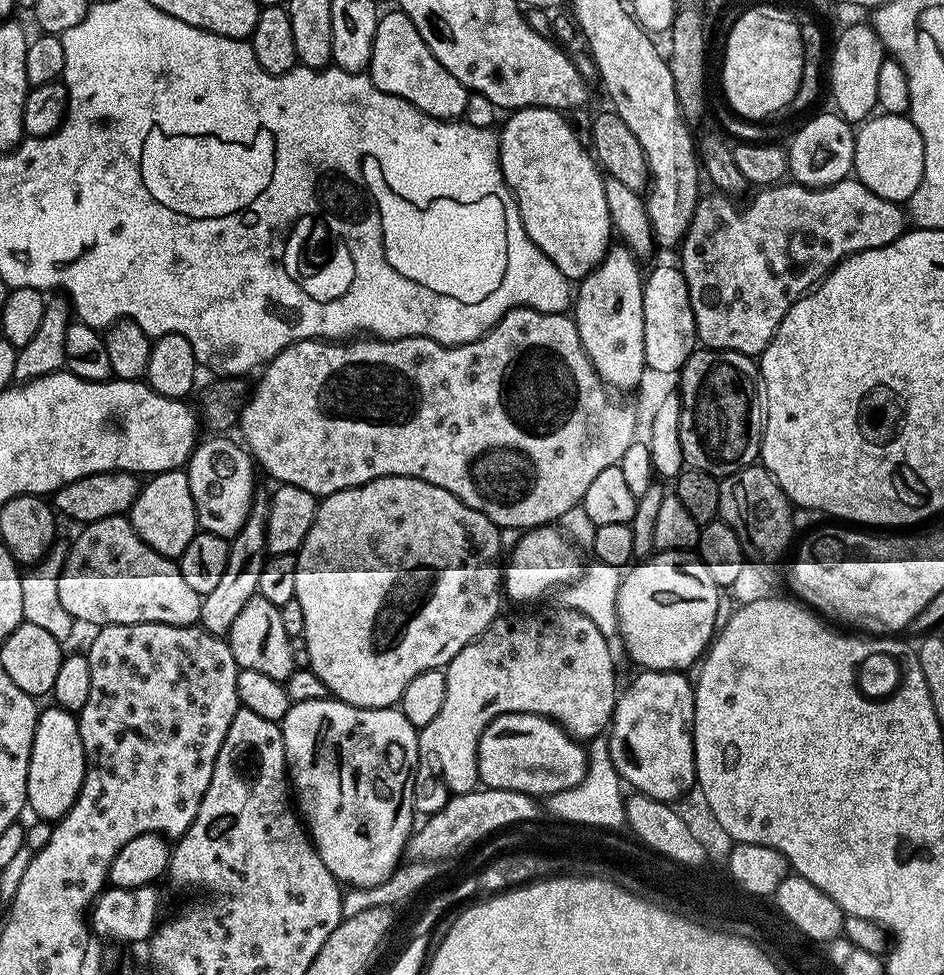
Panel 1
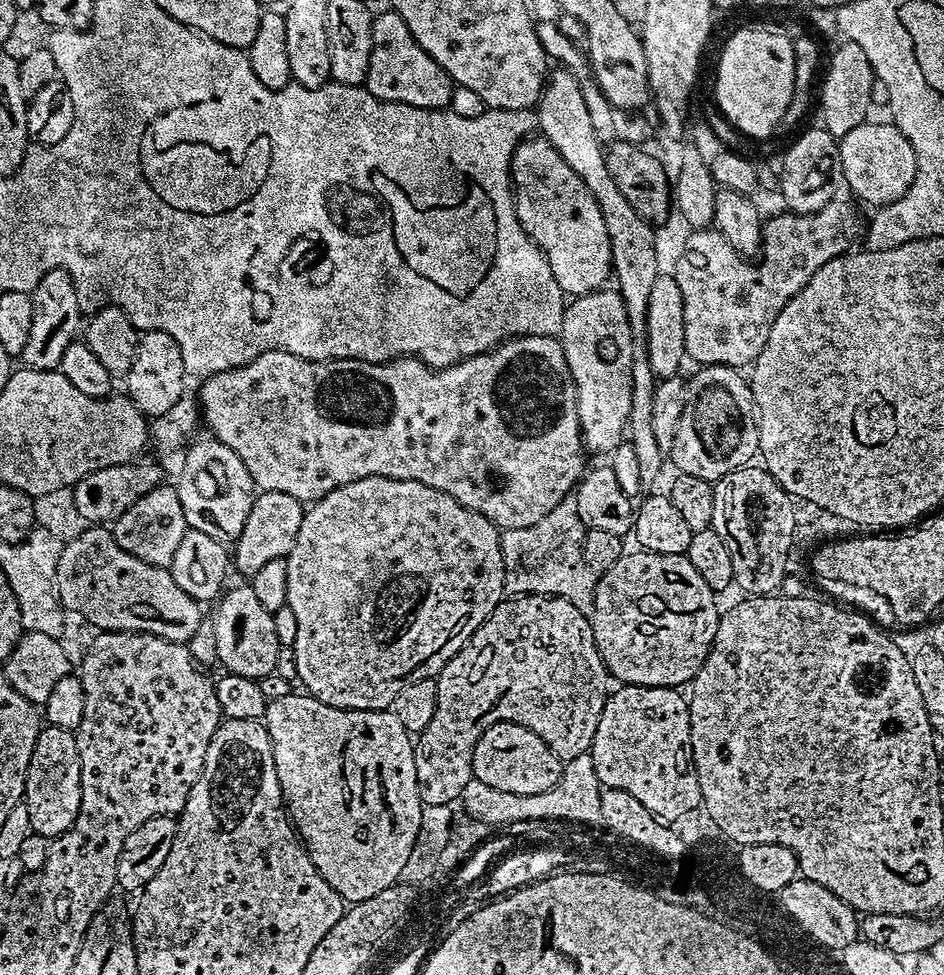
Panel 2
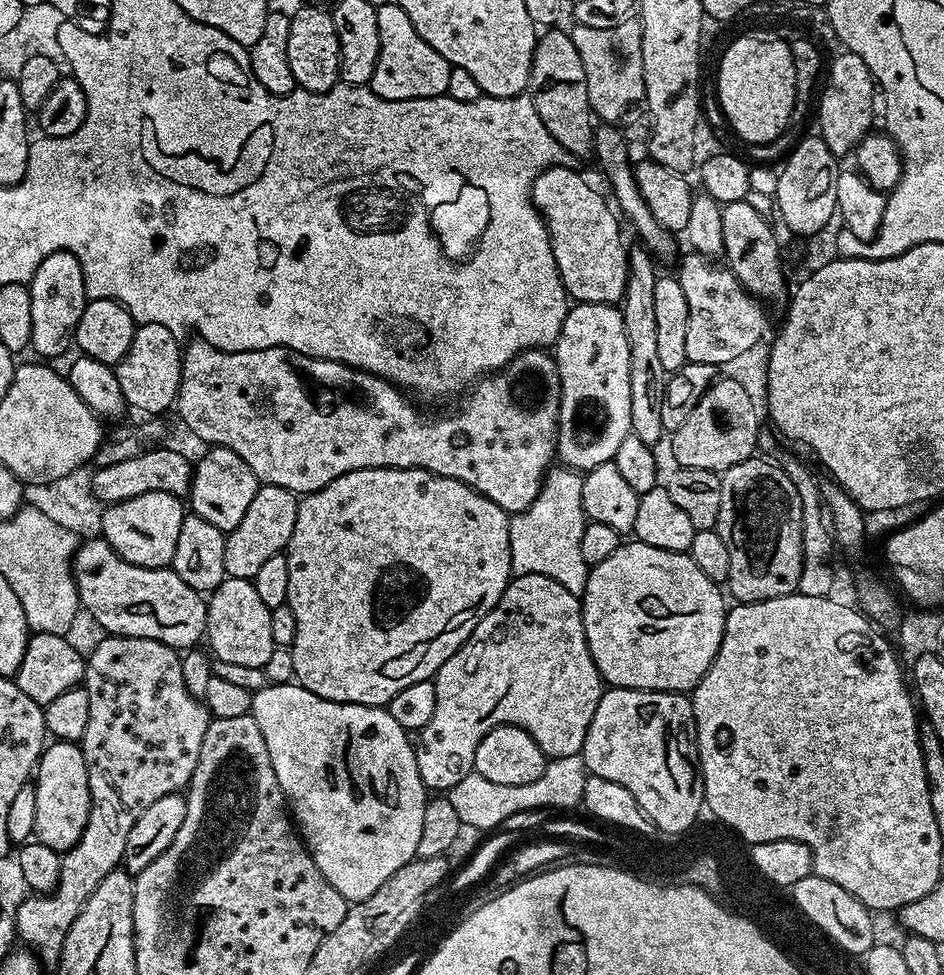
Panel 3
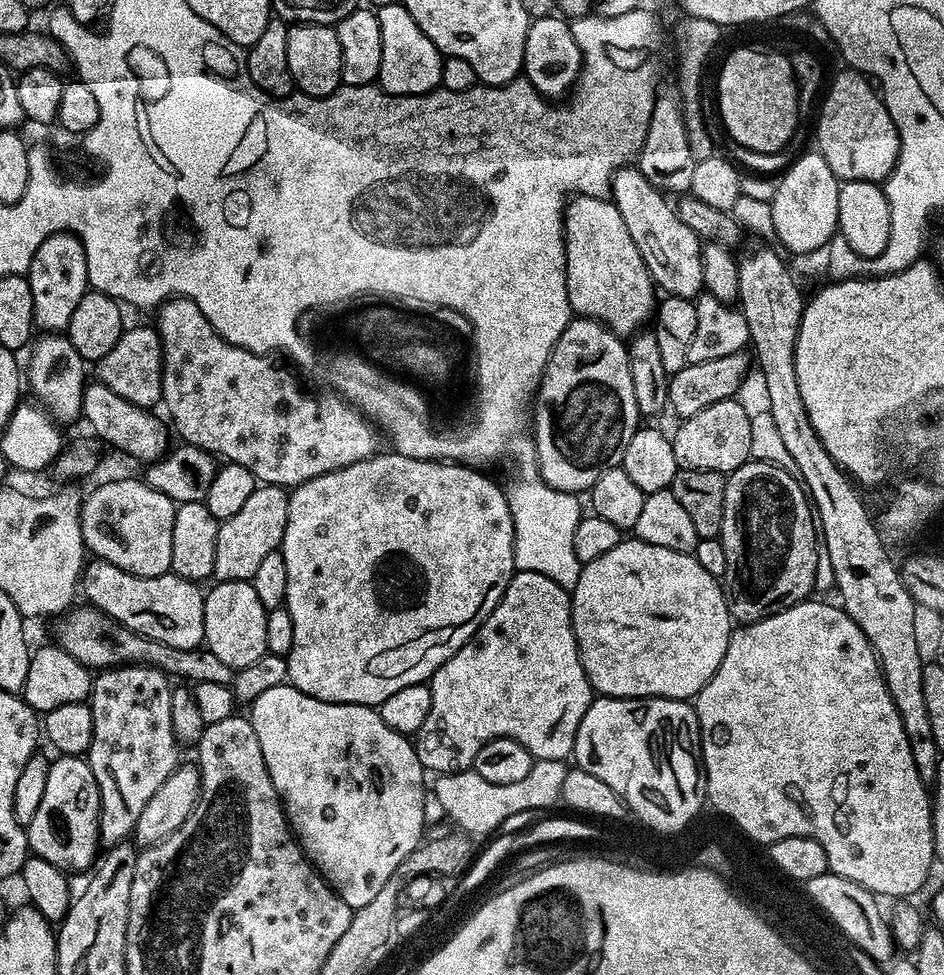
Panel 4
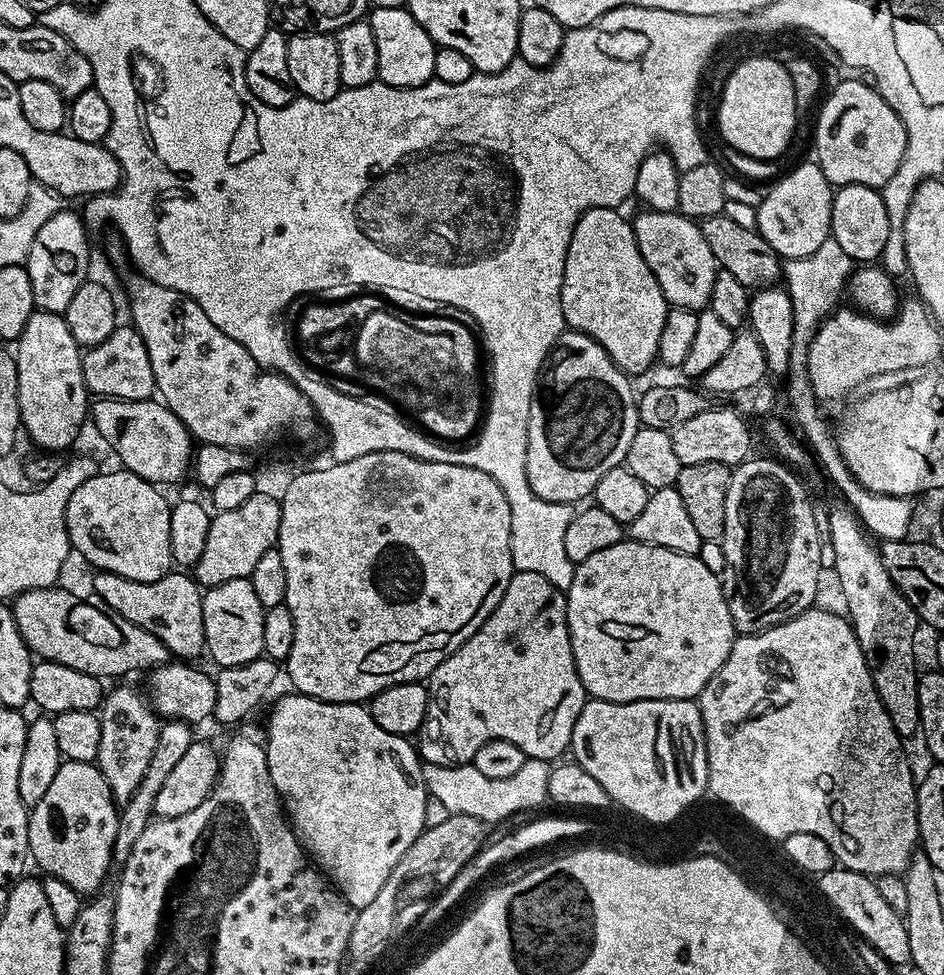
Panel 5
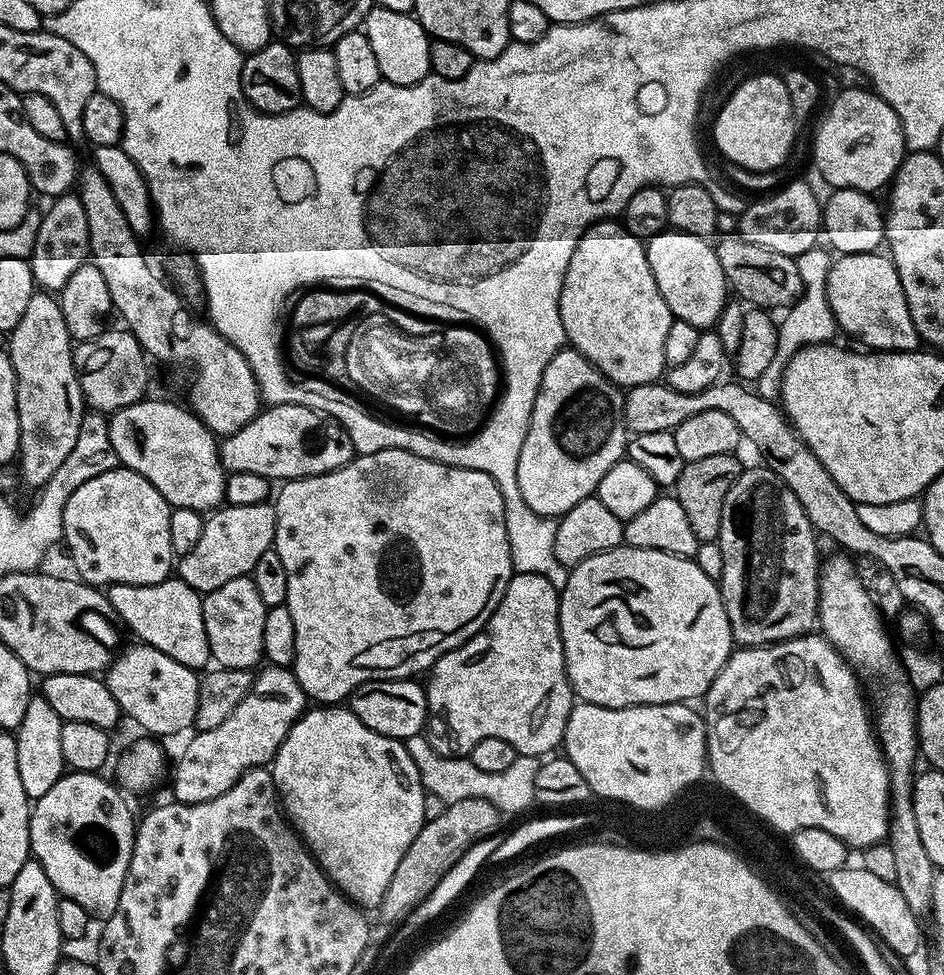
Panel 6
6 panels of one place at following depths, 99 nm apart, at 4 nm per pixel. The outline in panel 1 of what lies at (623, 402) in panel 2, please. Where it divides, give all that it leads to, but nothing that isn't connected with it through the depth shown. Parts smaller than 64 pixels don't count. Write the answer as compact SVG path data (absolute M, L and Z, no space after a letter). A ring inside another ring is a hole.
M609 247L603 262L579 281L574 292L578 338L582 338L582 346L600 379L617 393L638 387L646 373L642 314L644 281L642 271L636 264L639 264L637 257L632 255L629 248Z

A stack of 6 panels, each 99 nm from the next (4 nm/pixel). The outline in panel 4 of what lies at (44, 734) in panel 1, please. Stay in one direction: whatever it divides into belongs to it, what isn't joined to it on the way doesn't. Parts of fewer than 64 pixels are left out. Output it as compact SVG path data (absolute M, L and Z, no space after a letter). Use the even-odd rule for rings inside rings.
M57 755L48 766L46 790L34 818L26 826L31 855L54 862L64 872L87 873L98 859L100 842L100 791L84 756Z

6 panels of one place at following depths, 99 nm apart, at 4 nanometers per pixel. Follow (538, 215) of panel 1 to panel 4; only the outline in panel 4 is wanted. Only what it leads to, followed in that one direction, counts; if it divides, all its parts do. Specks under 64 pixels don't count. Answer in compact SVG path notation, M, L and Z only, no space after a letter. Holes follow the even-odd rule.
M576 194L565 203L564 257L568 301L577 317L597 320L621 338L631 337L653 319L658 289L611 199Z

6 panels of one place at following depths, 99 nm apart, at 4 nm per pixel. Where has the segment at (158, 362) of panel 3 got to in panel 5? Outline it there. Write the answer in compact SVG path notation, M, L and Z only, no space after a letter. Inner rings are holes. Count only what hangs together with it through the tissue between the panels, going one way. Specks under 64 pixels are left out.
M118 326L98 346L83 353L84 385L96 398L110 400L151 400L156 392L154 370L150 370L150 354L146 354L146 342L131 326Z

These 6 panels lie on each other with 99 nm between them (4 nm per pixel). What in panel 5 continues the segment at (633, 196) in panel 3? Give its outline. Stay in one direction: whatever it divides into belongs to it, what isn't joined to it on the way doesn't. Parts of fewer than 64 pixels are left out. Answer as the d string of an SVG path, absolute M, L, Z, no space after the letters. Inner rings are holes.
M640 210L636 217L631 217L630 223L636 232L638 250L642 250L642 258L646 258L646 266L650 266L669 305L688 308L695 313L707 309L718 265L714 254L710 254L710 246L706 246L706 238L702 238L699 223L680 215L679 211L651 210Z

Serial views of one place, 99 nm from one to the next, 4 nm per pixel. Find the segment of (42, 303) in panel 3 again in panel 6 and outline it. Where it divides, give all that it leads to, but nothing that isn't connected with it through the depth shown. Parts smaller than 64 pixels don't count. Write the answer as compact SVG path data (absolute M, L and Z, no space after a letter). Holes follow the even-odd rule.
M65 194L55 197L48 209L43 209L36 241L32 247L30 263L32 277L37 285L49 294L59 294L66 286L70 274L78 270L89 259L88 227L86 226L86 210L82 210L79 195Z

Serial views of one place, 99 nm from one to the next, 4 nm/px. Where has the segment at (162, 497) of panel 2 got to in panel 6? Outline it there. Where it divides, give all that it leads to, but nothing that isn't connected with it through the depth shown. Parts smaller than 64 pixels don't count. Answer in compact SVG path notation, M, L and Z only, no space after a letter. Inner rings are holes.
M123 466L110 469L106 474L82 482L66 502L64 511L64 538L68 552L72 555L75 575L83 583L93 586L113 584L157 584L169 579L174 572L174 553L170 546L170 514L172 505L154 490L142 474Z

